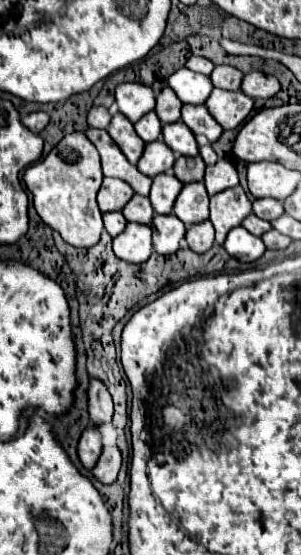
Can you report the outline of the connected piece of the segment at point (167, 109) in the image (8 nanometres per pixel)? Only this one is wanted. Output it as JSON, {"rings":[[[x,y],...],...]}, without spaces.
{"rings":[[[167,86],[157,94],[157,104],[155,104],[155,112],[159,116],[159,120],[163,124],[171,124],[177,122],[181,118],[181,100],[177,100],[175,92]]]}

